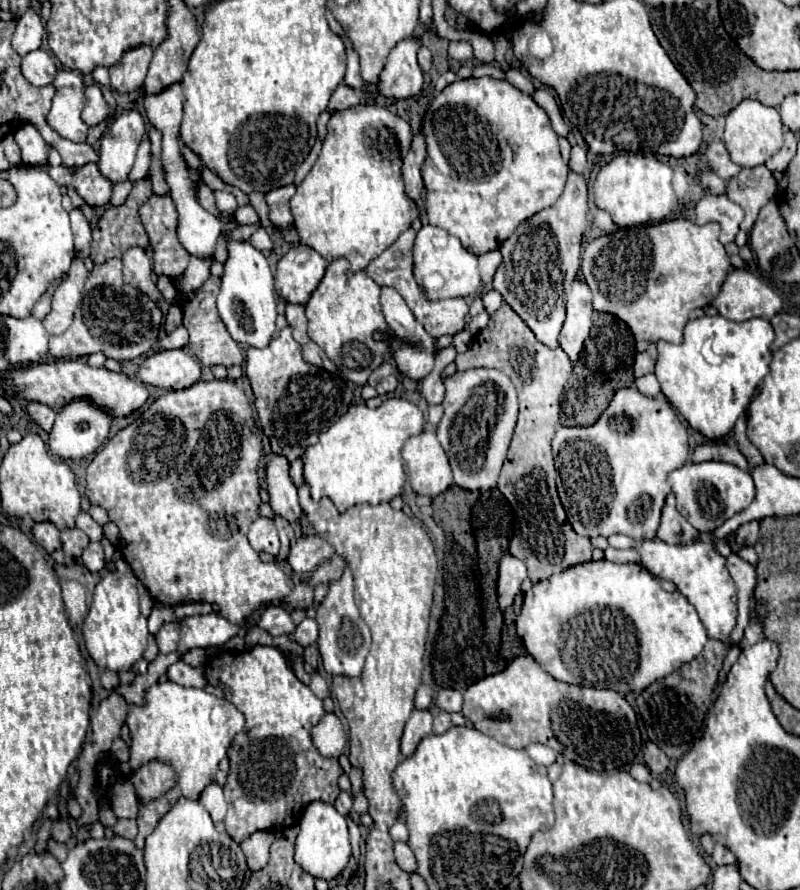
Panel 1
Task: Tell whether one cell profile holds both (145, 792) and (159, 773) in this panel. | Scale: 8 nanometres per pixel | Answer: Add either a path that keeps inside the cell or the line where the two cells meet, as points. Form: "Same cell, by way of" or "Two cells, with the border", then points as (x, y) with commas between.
Same cell, by way of (148, 791)

